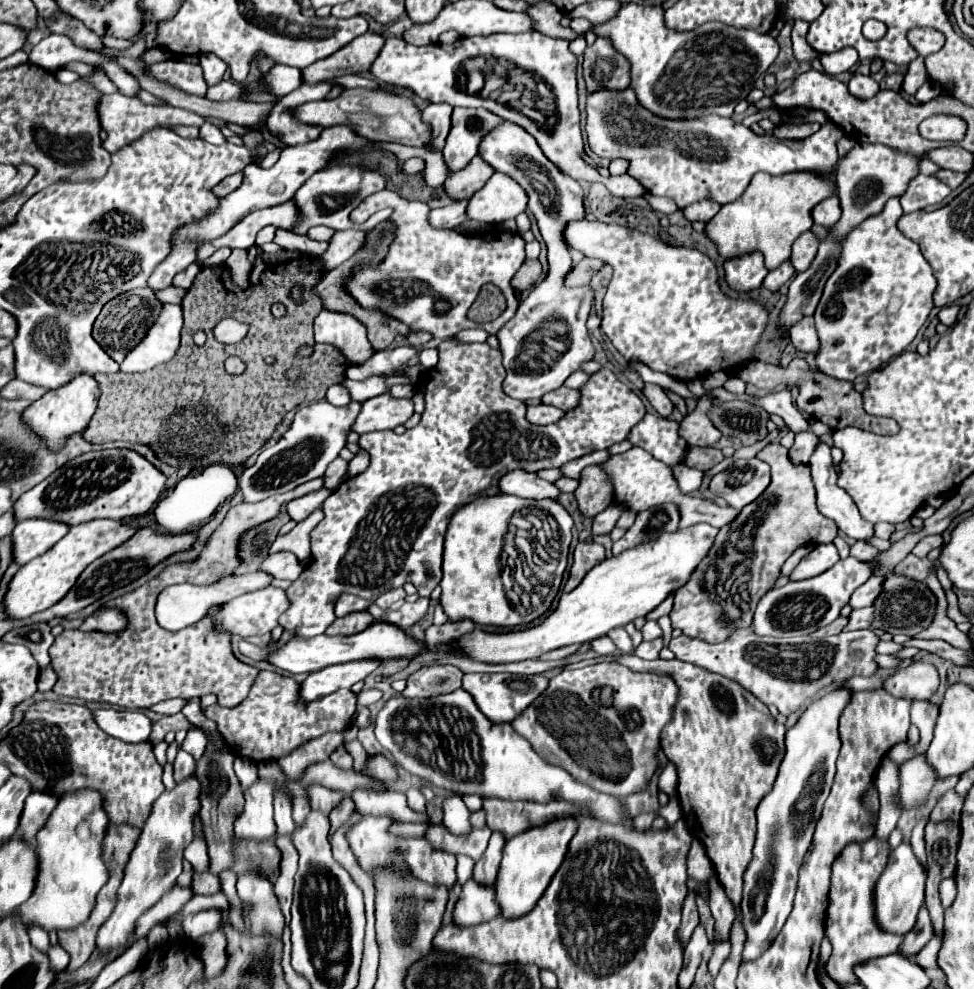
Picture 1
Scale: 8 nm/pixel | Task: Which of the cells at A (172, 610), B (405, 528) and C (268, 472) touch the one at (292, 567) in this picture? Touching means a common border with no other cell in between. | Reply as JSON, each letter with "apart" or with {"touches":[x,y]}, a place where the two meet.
{"A":{"touches":[267,572]},"B":{"touches":[299,575]},"C":"apart"}

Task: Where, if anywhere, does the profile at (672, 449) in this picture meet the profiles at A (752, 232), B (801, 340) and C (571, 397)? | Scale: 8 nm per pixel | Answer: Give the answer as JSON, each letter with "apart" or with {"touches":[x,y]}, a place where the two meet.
{"A":"apart","B":"apart","C":"apart"}

